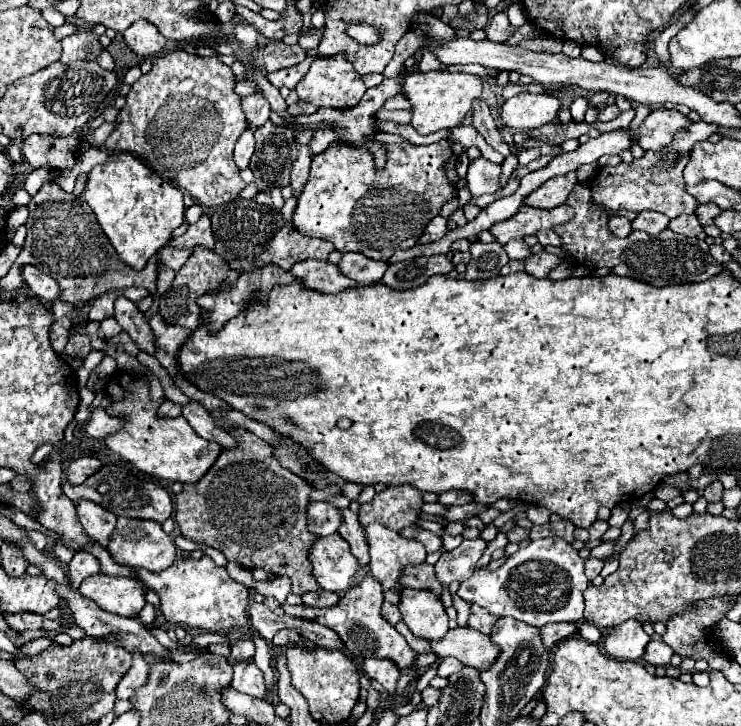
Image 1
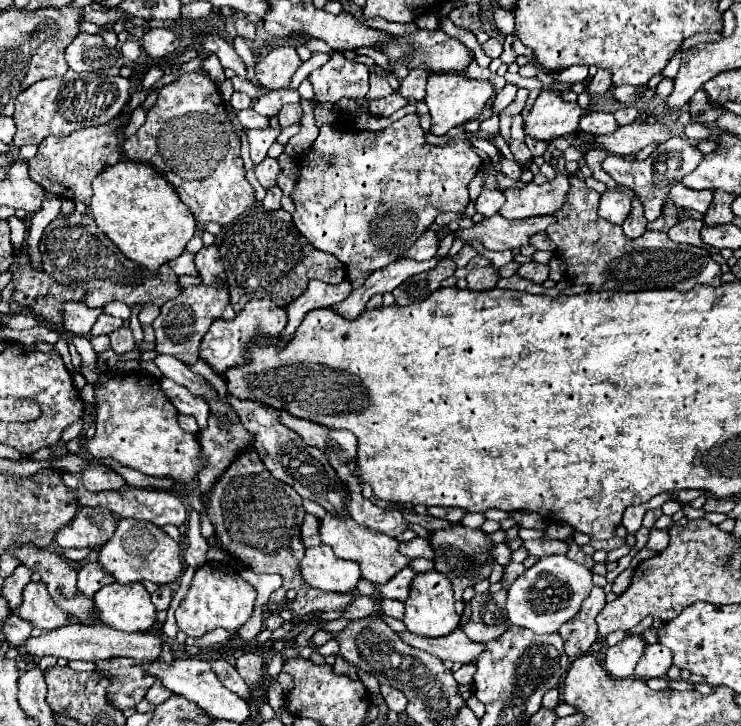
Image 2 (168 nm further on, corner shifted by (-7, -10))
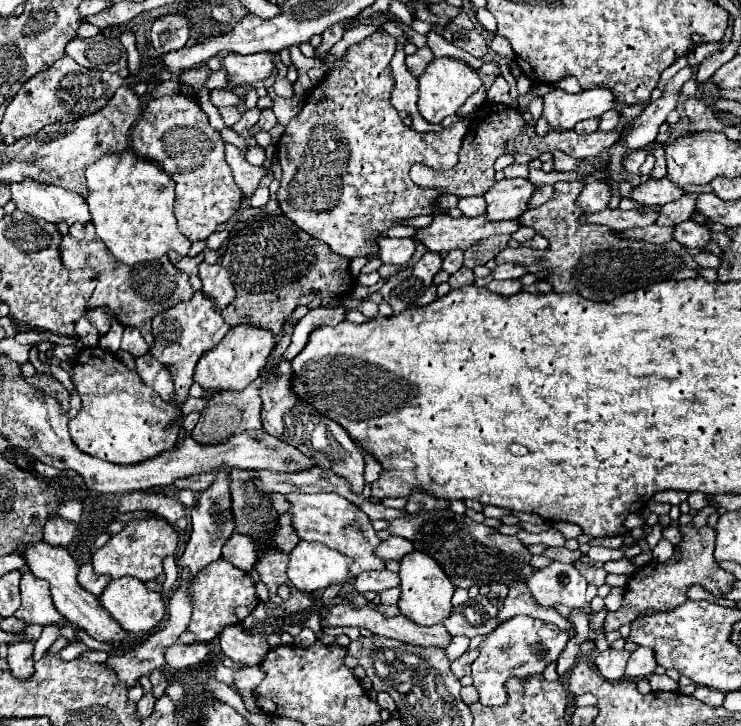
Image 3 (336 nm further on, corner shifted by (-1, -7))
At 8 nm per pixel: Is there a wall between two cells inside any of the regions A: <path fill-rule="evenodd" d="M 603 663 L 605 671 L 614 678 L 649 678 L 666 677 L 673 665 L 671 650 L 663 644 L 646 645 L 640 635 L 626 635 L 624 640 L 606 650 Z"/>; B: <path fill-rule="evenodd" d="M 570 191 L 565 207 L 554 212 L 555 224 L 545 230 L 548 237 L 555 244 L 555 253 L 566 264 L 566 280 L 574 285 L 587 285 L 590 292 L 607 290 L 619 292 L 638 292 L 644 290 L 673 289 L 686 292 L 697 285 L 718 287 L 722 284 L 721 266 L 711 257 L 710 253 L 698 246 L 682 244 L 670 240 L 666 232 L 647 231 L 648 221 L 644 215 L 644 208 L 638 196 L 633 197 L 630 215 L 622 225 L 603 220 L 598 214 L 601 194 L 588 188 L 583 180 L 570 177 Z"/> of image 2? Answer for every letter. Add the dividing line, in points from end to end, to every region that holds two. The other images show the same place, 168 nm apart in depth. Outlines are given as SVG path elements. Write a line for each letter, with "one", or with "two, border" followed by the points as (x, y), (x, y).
A: two, border (647, 645), (635, 664), (633, 676)
B: two, border (621, 225), (620, 227), (628, 237), (638, 237), (646, 231)

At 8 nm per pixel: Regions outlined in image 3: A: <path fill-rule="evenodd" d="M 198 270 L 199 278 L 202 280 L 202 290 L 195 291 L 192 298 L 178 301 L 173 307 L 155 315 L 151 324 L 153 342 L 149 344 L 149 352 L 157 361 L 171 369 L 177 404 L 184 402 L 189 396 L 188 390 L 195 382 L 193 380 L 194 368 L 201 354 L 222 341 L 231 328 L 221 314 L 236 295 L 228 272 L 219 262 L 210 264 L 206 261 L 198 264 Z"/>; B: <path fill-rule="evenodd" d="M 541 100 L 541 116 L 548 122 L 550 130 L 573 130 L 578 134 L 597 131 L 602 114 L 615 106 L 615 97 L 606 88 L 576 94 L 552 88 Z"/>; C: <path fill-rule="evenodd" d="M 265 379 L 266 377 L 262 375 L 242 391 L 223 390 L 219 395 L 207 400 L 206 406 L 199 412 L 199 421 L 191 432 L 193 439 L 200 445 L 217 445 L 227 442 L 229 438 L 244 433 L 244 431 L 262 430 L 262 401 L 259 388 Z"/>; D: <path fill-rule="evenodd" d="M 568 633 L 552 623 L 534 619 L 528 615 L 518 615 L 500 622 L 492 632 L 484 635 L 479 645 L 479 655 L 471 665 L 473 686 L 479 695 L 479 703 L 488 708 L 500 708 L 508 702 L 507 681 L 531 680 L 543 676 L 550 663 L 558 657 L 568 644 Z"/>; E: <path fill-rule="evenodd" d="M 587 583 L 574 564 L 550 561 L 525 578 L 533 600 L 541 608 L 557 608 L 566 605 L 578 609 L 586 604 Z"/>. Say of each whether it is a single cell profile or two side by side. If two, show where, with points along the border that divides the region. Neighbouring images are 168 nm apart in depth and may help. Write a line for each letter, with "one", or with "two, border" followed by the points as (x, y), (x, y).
A: two, border (201, 291), (207, 294), (221, 311)
B: two, border (599, 118), (597, 116), (584, 118), (573, 127), (573, 130)
C: one
D: one
E: one

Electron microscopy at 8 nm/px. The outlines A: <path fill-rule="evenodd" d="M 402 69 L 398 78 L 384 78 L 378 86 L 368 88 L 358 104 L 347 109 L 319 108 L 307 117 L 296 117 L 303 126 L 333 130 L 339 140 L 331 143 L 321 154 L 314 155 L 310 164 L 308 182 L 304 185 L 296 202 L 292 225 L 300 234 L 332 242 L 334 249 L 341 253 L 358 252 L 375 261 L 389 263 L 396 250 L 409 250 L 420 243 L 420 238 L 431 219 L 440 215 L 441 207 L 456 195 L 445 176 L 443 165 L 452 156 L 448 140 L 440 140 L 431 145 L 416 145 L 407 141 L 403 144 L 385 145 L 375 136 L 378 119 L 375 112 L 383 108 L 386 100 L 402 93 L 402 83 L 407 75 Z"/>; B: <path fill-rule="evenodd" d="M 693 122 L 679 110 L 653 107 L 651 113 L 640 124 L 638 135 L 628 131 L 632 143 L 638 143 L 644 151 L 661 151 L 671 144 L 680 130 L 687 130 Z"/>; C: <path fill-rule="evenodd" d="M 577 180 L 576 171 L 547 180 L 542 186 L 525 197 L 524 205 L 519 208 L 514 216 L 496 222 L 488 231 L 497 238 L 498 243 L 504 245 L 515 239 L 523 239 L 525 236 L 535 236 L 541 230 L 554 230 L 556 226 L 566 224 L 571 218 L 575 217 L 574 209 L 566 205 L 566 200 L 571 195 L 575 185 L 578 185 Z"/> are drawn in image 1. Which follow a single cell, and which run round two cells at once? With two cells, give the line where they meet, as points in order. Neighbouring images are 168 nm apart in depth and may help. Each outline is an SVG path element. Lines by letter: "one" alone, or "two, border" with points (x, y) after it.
A: two, border (337, 141), (366, 148), (372, 156), (374, 166), (379, 170), (385, 165), (386, 145)
B: one
C: two, border (565, 203), (560, 203), (550, 208), (523, 205)

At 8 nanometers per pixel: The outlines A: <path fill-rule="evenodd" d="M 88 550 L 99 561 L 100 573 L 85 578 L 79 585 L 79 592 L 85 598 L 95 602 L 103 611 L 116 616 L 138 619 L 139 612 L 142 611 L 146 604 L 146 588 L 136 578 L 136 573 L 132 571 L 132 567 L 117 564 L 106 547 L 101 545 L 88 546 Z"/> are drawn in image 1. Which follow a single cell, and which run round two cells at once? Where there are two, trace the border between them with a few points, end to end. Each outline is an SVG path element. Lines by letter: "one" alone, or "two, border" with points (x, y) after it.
A: two, border (100, 573), (118, 575), (135, 577)

